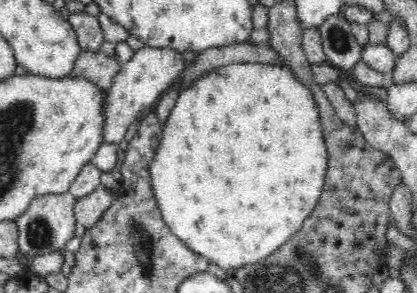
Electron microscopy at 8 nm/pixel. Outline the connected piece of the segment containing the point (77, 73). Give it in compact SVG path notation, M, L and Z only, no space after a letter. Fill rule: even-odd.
M81 51L71 69L71 77L81 77L106 90L111 85L111 79L119 69L116 54L108 56L100 51Z

